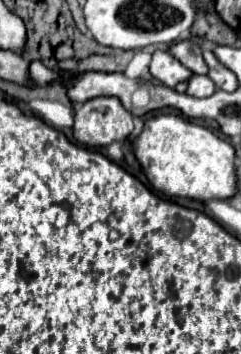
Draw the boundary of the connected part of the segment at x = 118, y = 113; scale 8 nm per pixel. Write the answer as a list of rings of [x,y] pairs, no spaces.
[[[95,97],[75,107],[73,135],[89,147],[107,147],[133,133],[133,115],[117,97]]]

